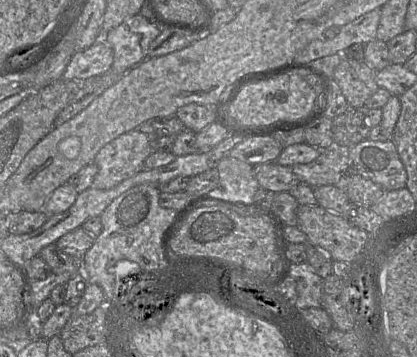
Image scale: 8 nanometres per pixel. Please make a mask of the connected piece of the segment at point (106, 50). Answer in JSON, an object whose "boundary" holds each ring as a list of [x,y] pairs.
{"boundary":[[[104,38],[90,47],[77,51],[71,57],[63,75],[63,80],[86,80],[101,75],[111,69],[114,60],[113,50]]]}

